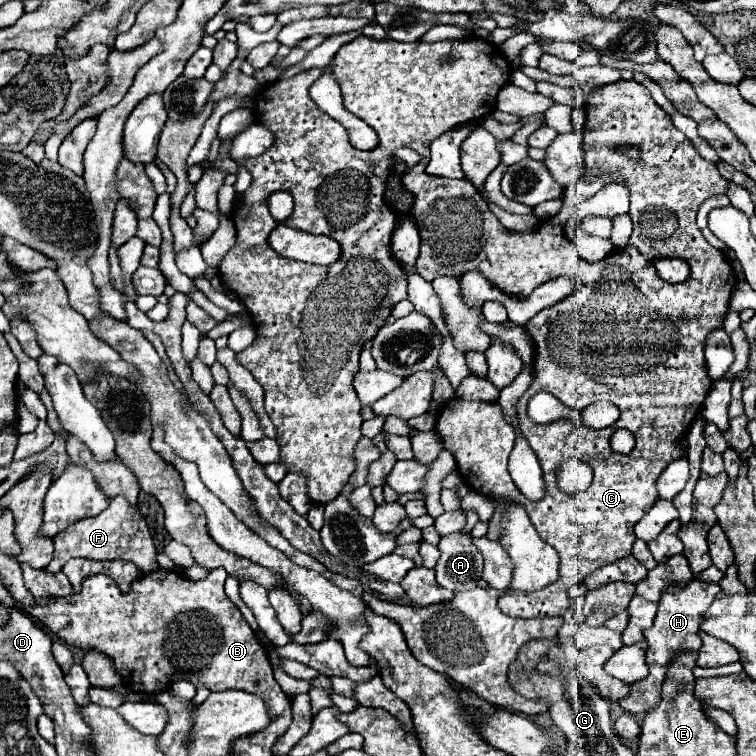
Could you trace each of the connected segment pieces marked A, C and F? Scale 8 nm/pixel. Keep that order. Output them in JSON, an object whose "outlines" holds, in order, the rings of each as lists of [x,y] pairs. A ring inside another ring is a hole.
{"outlines":[[[[448,534],[438,544],[440,560],[434,568],[436,582],[452,592],[478,586],[482,578],[482,554],[468,534]]],[[[618,80],[614,84],[588,88],[588,90],[584,90],[584,96],[586,96],[586,128],[584,128],[586,174],[578,182],[574,182],[572,186],[566,188],[564,208],[562,208],[562,212],[558,212],[560,216],[552,216],[552,218],[540,222],[538,230],[530,232],[530,272],[514,272],[514,264],[492,266],[492,272],[488,272],[490,268],[488,268],[483,247],[482,256],[478,256],[478,264],[466,264],[466,268],[470,268],[470,272],[482,272],[502,292],[506,292],[510,296],[518,296],[518,298],[530,296],[536,286],[550,282],[552,278],[558,278],[558,276],[574,278],[580,284],[580,288],[576,288],[564,300],[540,310],[524,326],[526,332],[530,332],[532,342],[534,342],[534,350],[536,350],[534,380],[532,380],[530,388],[518,400],[516,412],[518,412],[518,420],[520,420],[520,432],[528,440],[530,448],[536,452],[538,462],[542,466],[542,476],[546,482],[546,496],[538,502],[532,502],[512,482],[506,464],[508,464],[510,450],[514,446],[516,430],[504,420],[504,414],[498,404],[466,402],[460,398],[452,398],[450,402],[446,402],[442,406],[442,410],[436,418],[436,432],[438,432],[438,436],[442,436],[442,446],[454,454],[456,464],[458,464],[458,472],[464,478],[464,482],[470,484],[470,488],[474,492],[480,492],[480,494],[492,498],[498,506],[498,510],[494,512],[494,516],[490,520],[490,528],[488,528],[486,536],[496,542],[500,540],[500,532],[498,532],[500,530],[500,506],[504,502],[522,504],[522,506],[526,506],[528,518],[534,524],[538,536],[542,536],[542,540],[548,542],[550,546],[554,546],[556,552],[560,554],[560,580],[558,582],[554,582],[538,592],[510,592],[498,600],[498,606],[504,614],[518,616],[518,618],[564,616],[564,612],[568,608],[568,588],[570,586],[582,582],[596,568],[612,564],[612,562],[630,554],[632,544],[636,540],[634,524],[652,508],[654,500],[658,500],[658,492],[656,492],[658,476],[672,460],[684,456],[680,450],[682,438],[686,434],[686,428],[694,422],[694,416],[698,416],[698,412],[702,410],[704,398],[708,396],[708,390],[712,386],[712,378],[708,376],[706,358],[704,358],[706,336],[716,328],[722,328],[722,320],[728,314],[728,302],[730,302],[732,288],[738,284],[734,270],[732,270],[728,258],[724,256],[724,252],[710,246],[696,226],[698,206],[712,196],[722,196],[728,192],[730,182],[720,176],[716,164],[700,158],[694,144],[680,130],[676,130],[672,126],[668,114],[652,100],[650,92],[642,84],[638,84],[634,80]],[[620,144],[640,146],[642,160],[636,162],[636,160],[630,160],[628,156],[620,154],[616,150],[616,146],[620,146]],[[610,182],[626,184],[630,188],[628,214],[634,222],[634,232],[630,236],[630,244],[624,250],[618,250],[616,256],[618,256],[618,266],[624,266],[630,272],[630,276],[638,276],[638,278],[606,278],[604,262],[590,264],[590,262],[582,260],[578,256],[574,242],[566,236],[566,230],[564,230],[568,224],[568,218],[576,216],[578,204],[582,204],[582,200],[594,196],[602,186],[606,186]],[[664,256],[686,260],[690,264],[692,280],[686,280],[684,284],[664,282],[654,272],[654,262],[652,262],[652,260],[664,258]],[[582,306],[584,306],[584,318],[564,318],[566,314],[572,314],[572,312],[580,310]],[[618,316],[622,316],[622,320],[642,320],[642,324],[658,324],[658,320],[662,320],[662,324],[670,324],[670,328],[674,328],[674,340],[678,340],[678,344],[674,344],[674,352],[670,352],[670,356],[668,356],[670,360],[662,360],[662,364],[654,364],[654,368],[642,368],[642,372],[626,372],[626,376],[610,376],[610,372],[602,372],[602,368],[596,368],[594,364],[600,364],[600,352],[614,352],[614,344],[610,344],[610,324],[614,324],[614,320],[618,320]],[[538,392],[548,392],[548,394],[556,396],[562,404],[566,404],[572,410],[584,410],[588,404],[592,404],[596,400],[610,400],[612,404],[618,406],[620,417],[613,426],[602,430],[584,430],[584,428],[576,426],[572,420],[536,424],[528,418],[526,406],[528,406],[528,400]],[[616,429],[630,430],[634,434],[636,452],[630,452],[630,454],[612,452],[610,436],[614,434]],[[574,456],[588,462],[588,466],[594,470],[594,480],[586,492],[578,492],[574,496],[568,496],[558,490],[554,472],[566,458],[574,458]]],[[[122,496],[114,498],[110,506],[94,518],[84,518],[54,538],[54,558],[48,564],[48,572],[62,572],[62,566],[70,558],[88,558],[88,560],[128,560],[134,562],[142,572],[152,572],[158,568],[156,548],[152,536],[146,528],[146,522],[138,508],[130,506]]]]}

